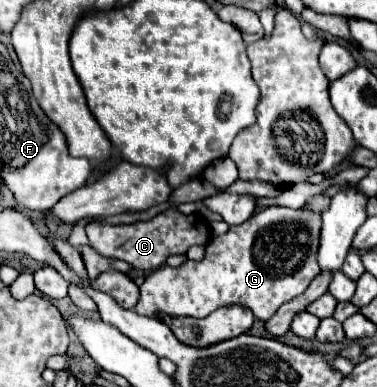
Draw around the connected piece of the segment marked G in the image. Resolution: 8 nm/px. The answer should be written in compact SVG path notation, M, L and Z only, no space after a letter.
M281 206L263 208L255 212L251 220L245 220L239 226L231 226L223 236L211 238L203 260L199 262L187 260L177 268L163 266L153 270L141 284L141 298L135 306L135 312L151 318L163 318L163 316L205 318L221 306L239 304L249 308L257 320L269 320L279 310L281 304L305 292L311 280L319 274L319 266L317 266L319 230L321 230L321 216L307 214L305 210L293 210L293 208L281 208Z

